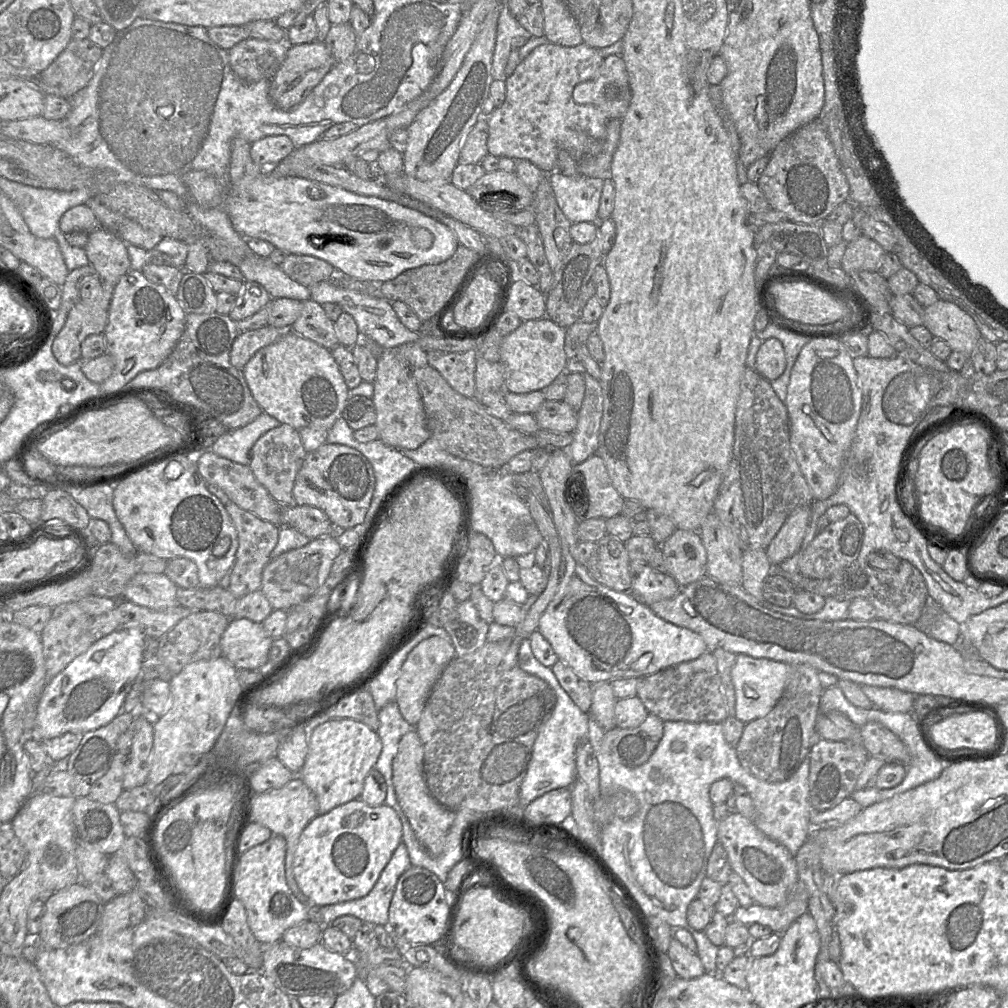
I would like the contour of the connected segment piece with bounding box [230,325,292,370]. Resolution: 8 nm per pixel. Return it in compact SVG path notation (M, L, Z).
M267 325L259 329L240 332L231 346L231 364L235 368L242 370L259 349L274 343L286 332L290 331L292 331L292 328L280 329Z

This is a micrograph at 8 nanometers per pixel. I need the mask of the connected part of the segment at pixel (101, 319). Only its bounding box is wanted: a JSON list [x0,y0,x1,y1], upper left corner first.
[52,280,115,366]

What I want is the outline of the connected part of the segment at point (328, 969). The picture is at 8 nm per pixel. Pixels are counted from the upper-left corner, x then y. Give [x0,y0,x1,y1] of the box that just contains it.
[262,940,359,997]

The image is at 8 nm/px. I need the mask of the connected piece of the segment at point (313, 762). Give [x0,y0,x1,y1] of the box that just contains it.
[295,719,382,815]

